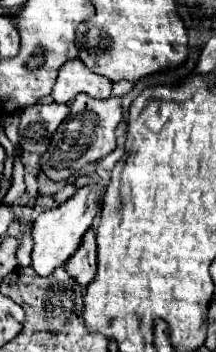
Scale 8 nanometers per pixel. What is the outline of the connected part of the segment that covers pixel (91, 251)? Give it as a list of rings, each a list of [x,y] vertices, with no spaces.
[[[88,229],[88,233],[82,237],[80,247],[76,253],[66,261],[64,269],[82,285],[86,287],[94,275],[96,275],[96,241],[94,241],[94,229]]]

